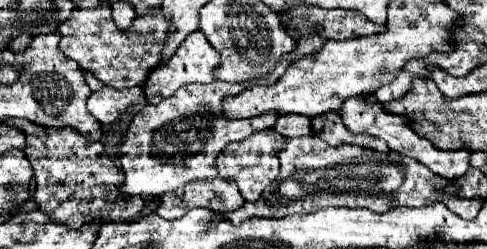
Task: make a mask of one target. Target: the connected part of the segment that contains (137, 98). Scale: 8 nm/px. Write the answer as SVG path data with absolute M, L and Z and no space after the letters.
M105 85L97 93L91 93L87 101L89 113L99 123L115 123L123 111L127 111L131 105L145 105L145 93L141 87L129 87L129 89L113 89Z

